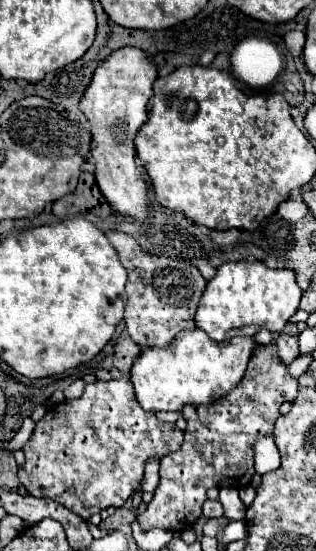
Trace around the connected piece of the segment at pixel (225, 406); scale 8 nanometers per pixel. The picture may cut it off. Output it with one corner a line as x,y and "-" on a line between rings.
275,342
271,346
257,346
255,354
249,362
249,368
239,382
235,390
231,390
225,398
217,400
211,406
187,406
181,410
183,418
187,420
185,430
185,442
177,452
171,452
161,458
161,480
153,494
153,500
147,504
147,510
143,514
137,514
137,522
141,530
149,528
165,528
165,530
183,530
191,528
197,518
201,516
201,504
207,500
207,490
213,486
233,486
233,488
245,488
249,486
255,468
253,468
253,444
257,436
271,434
273,424
279,418
279,406
283,402
293,402
297,396
297,380
289,376
283,362
279,362
279,356
275,354

